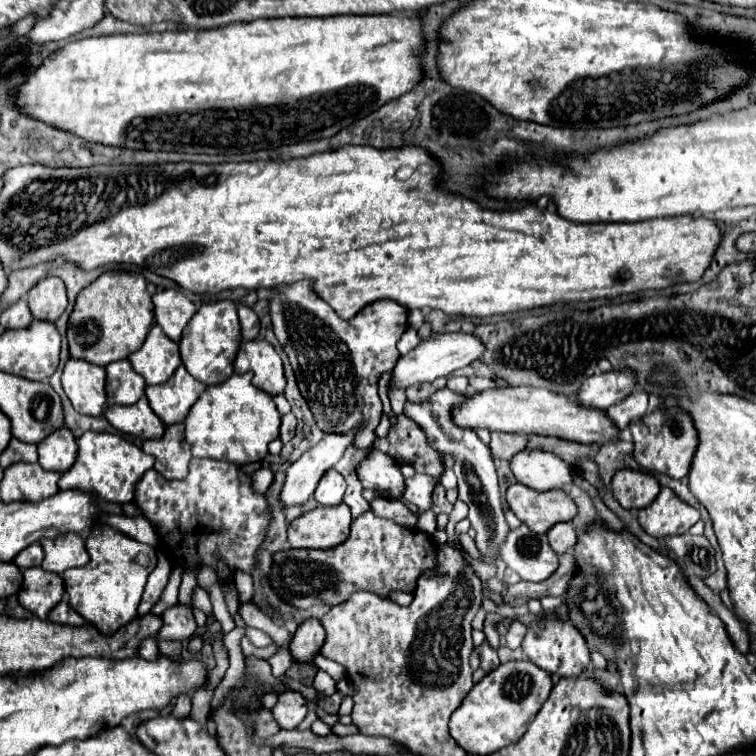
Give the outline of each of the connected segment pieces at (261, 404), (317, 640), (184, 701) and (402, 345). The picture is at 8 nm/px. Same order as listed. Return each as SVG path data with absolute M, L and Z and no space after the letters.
M251 372L233 374L229 380L221 384L207 386L203 396L199 396L199 400L191 406L191 412L185 418L185 440L191 444L191 454L195 458L215 458L215 460L227 460L233 464L251 464L267 456L269 442L279 438L279 424L281 424L281 414L273 398L251 384Z
M307 618L299 624L291 640L291 656L299 662L309 662L325 642L325 628L317 618Z
M181 695L179 696L179 698L177 698L175 702L172 714L178 719L182 719L187 716L184 713L190 714L191 708L192 708L191 697Z
M407 328L407 332L401 336L401 340L397 342L397 350L401 354L407 354L409 350L415 348L415 344L419 344L419 336L417 336L417 330L413 328Z

